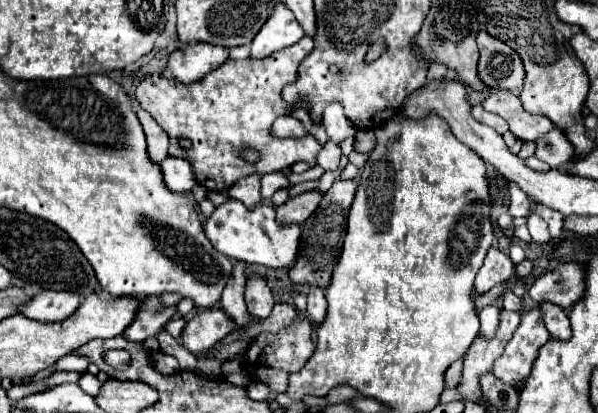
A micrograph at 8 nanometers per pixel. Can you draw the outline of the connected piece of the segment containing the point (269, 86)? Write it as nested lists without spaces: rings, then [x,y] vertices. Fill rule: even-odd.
[[[303,35],[299,43],[275,51],[275,55],[265,59],[229,59],[203,79],[187,85],[161,75],[149,75],[137,85],[135,97],[167,133],[175,133],[171,137],[169,155],[189,159],[199,185],[205,189],[227,191],[233,183],[251,173],[275,173],[297,161],[305,161],[309,167],[317,165],[317,155],[323,145],[313,135],[281,139],[271,133],[273,121],[291,111],[291,105],[283,101],[281,91],[297,79],[297,67],[311,49],[313,37]],[[181,139],[189,139],[191,147],[181,147]],[[245,149],[255,151],[259,161],[245,161]]]

